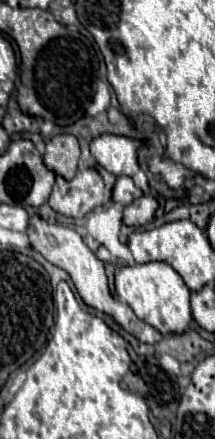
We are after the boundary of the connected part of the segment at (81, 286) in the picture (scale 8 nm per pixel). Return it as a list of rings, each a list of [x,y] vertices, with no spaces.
[[[39,215],[31,217],[31,221],[33,221],[33,225],[29,225],[29,233],[27,233],[29,241],[31,241],[31,247],[35,251],[39,251],[49,263],[53,263],[53,265],[57,265],[57,267],[61,267],[69,273],[81,301],[87,307],[93,307],[97,311],[103,311],[103,313],[111,315],[111,319],[121,329],[131,333],[141,343],[157,343],[157,341],[163,339],[163,335],[157,329],[153,329],[151,325],[147,325],[145,321],[141,321],[127,303],[119,303],[117,299],[113,299],[113,295],[107,287],[107,275],[105,275],[105,269],[103,269],[103,261],[99,261],[95,257],[95,253],[91,253],[91,249],[83,243],[81,235],[75,229],[69,229],[69,227],[63,227],[63,225],[49,225]]]

